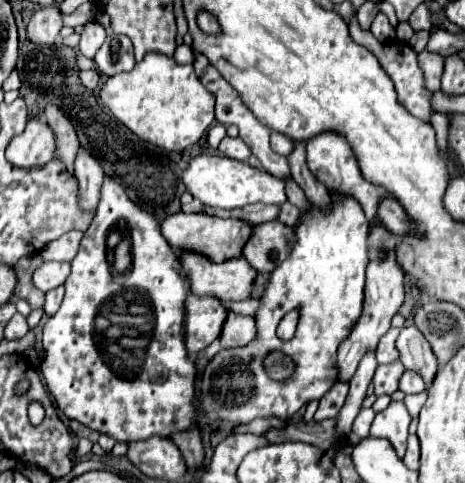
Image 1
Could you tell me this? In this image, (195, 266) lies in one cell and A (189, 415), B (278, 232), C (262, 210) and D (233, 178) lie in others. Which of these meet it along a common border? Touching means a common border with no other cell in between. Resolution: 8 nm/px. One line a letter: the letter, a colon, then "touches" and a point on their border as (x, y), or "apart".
A: touches (183, 271)
B: touches (249, 263)
C: apart
D: apart

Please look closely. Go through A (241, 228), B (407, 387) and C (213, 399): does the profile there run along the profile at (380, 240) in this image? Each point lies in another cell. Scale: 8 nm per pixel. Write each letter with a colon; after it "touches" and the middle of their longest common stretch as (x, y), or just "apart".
A: apart
B: apart
C: touches (362, 305)

